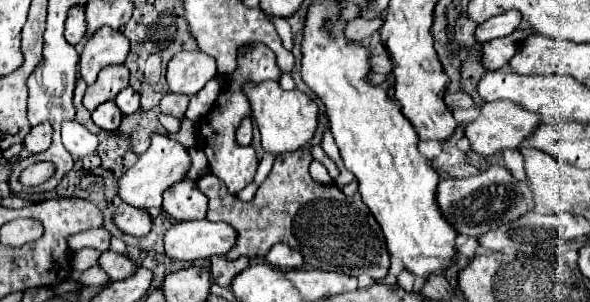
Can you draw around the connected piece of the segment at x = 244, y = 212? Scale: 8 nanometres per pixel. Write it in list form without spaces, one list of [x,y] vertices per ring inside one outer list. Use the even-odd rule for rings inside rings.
[[[309,148],[277,156],[273,170],[259,186],[251,202],[237,200],[213,174],[197,180],[199,190],[209,198],[209,221],[227,222],[237,230],[237,244],[227,254],[227,258],[263,258],[273,244],[281,242],[301,252],[307,266],[347,276],[367,274],[375,282],[383,280],[389,270],[389,250],[385,248],[381,226],[369,208],[361,202],[359,194],[349,198],[337,186],[323,186],[313,182],[309,176],[311,160],[313,158]]]

